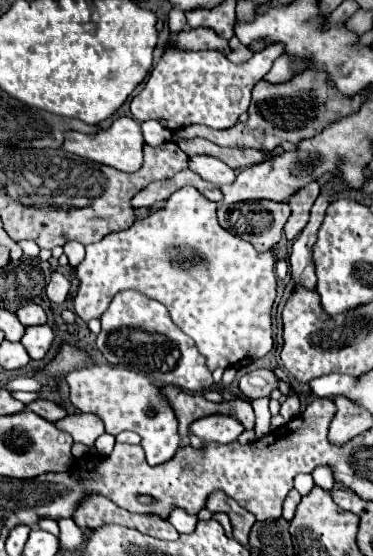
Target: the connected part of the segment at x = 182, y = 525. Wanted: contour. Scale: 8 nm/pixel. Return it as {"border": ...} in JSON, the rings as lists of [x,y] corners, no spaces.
{"border":[[[173,509],[171,511],[171,517],[169,517],[169,522],[175,525],[175,529],[179,531],[179,533],[191,533],[191,531],[195,531],[195,523],[197,523],[199,519],[197,519],[197,515],[189,515],[189,513],[185,513],[185,511],[177,511],[177,509]]]}

